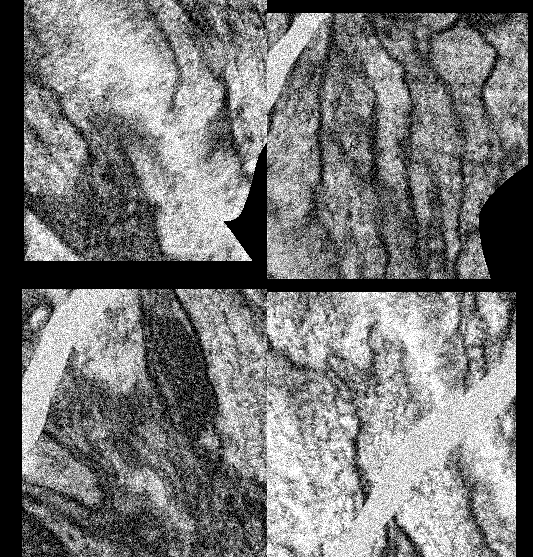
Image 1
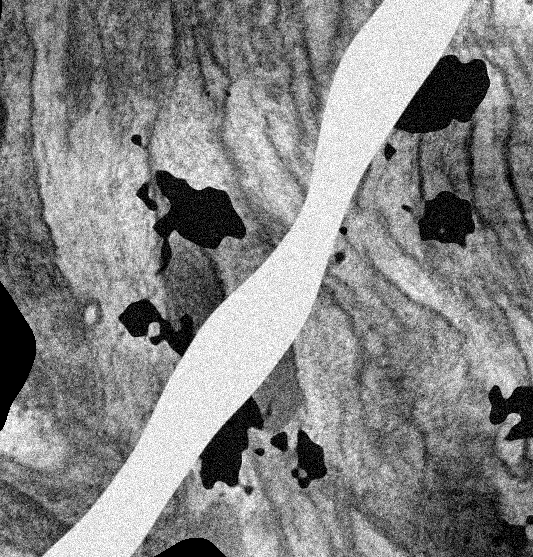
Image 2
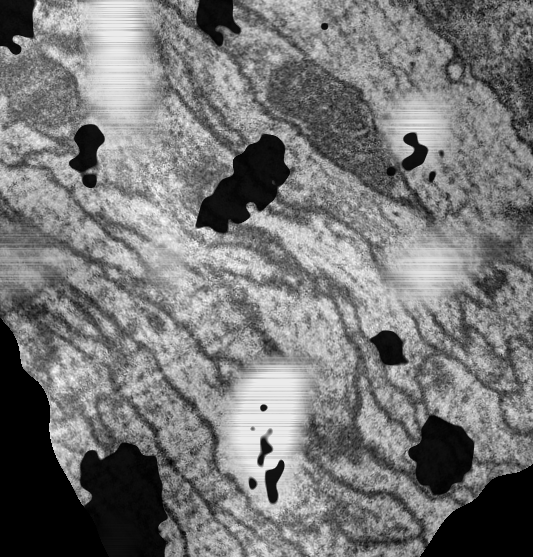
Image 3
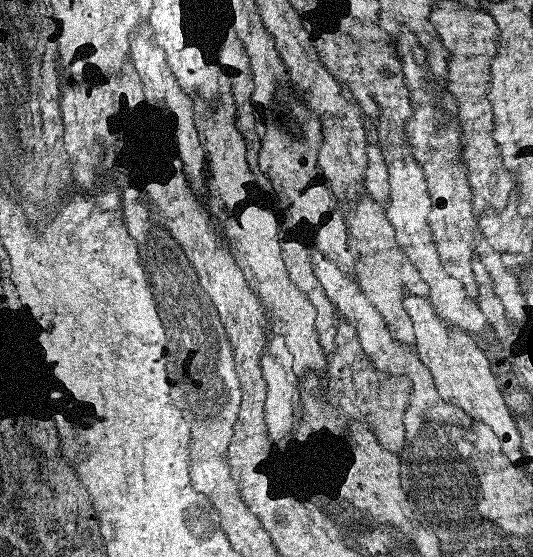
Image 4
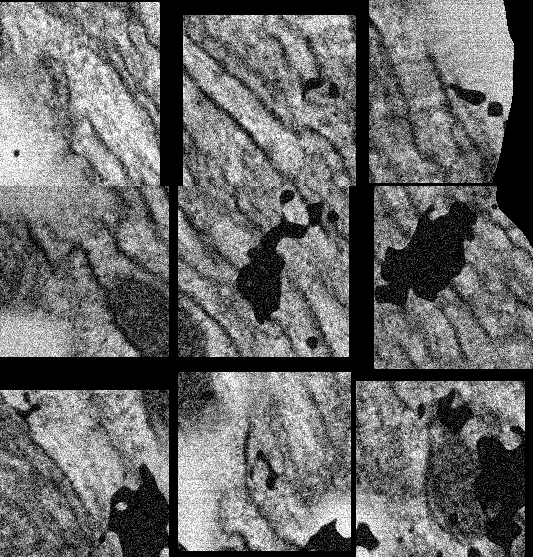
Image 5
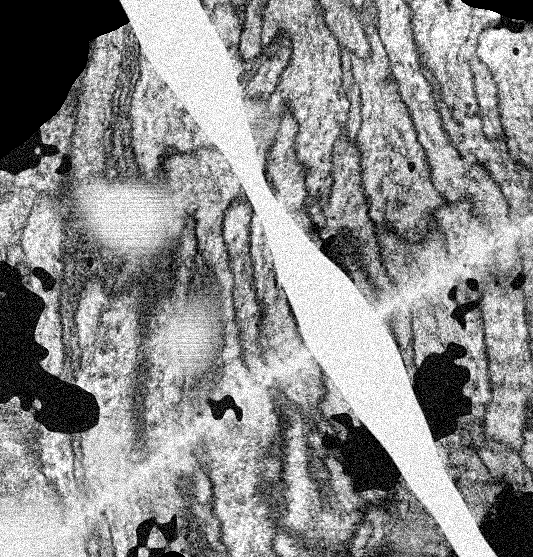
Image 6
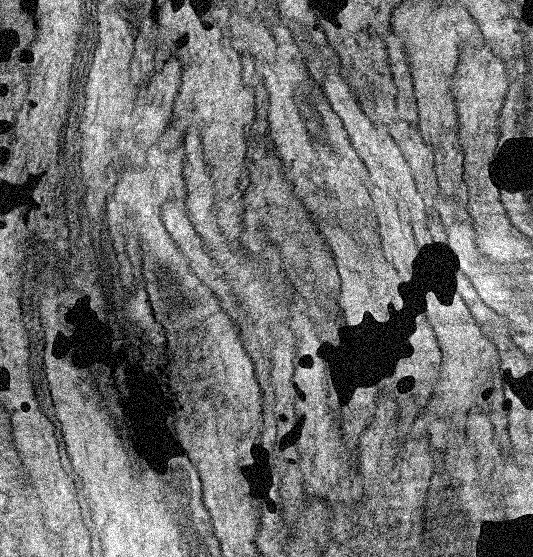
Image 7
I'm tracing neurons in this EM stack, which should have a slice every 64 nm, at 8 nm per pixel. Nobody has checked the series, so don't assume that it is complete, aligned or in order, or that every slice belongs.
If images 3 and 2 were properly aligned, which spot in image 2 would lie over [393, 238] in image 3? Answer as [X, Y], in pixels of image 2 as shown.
[196, 169]

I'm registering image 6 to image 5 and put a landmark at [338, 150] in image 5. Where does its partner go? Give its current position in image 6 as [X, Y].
[500, 189]

